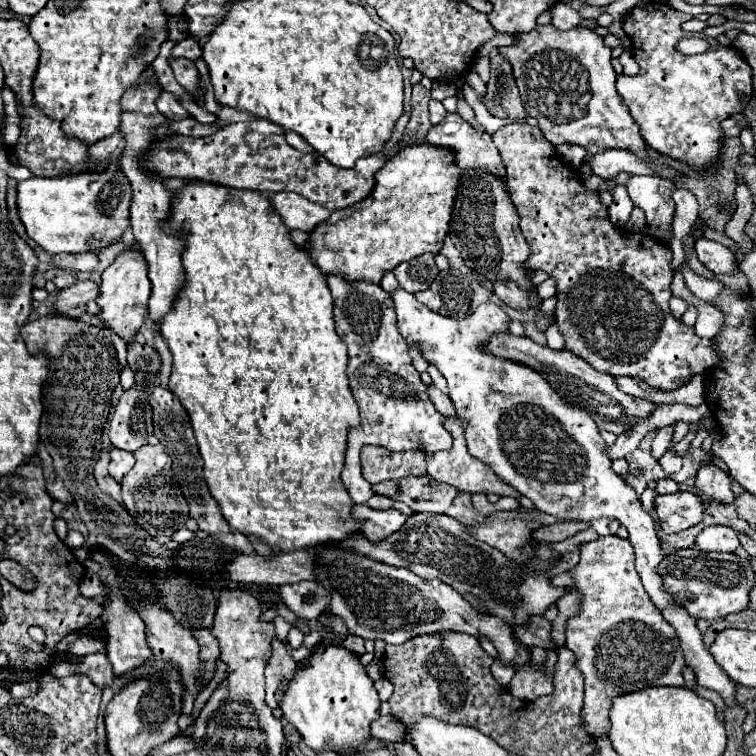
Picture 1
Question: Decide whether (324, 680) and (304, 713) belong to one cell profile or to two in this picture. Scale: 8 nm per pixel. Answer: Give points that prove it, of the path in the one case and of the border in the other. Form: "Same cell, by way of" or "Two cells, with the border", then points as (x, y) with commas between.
Same cell, by way of (321, 702), (311, 716)

